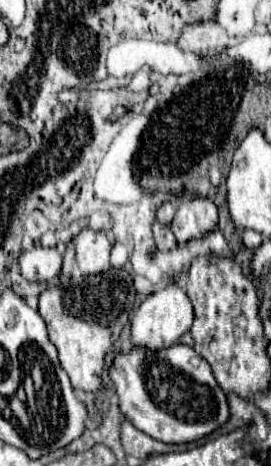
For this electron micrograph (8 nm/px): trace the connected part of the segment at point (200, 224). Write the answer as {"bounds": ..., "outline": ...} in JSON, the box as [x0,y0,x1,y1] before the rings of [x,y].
{"bounds":[173,197,217,245],"outline":[[[205,197],[185,199],[173,219],[173,233],[179,245],[187,245],[193,239],[207,237],[217,225],[217,207]]]}

